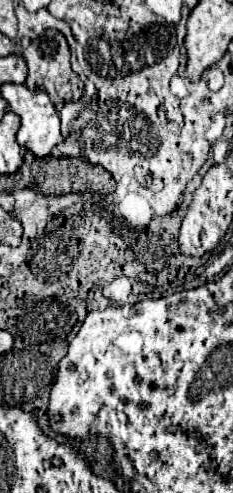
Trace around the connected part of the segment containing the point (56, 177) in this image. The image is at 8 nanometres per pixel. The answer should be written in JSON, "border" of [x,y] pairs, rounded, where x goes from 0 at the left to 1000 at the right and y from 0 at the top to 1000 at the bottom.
{"border":[[[116,304],[99,316],[99,333],[120,329],[133,337],[133,369],[112,381],[150,385],[193,398],[253,398],[253,394],[296,394],[296,389],[425,389],[425,394],[476,394],[494,385],[494,365],[485,357],[442,341],[442,337],[399,337],[348,320],[159,320],[133,306]]]}

